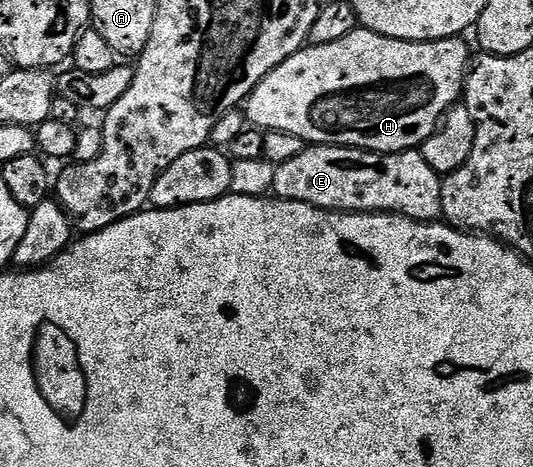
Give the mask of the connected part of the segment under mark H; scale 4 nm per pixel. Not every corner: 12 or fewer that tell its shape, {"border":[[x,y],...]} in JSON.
{"border":[[357,28],[246,99],[261,132],[414,150],[461,101],[463,37]]}

